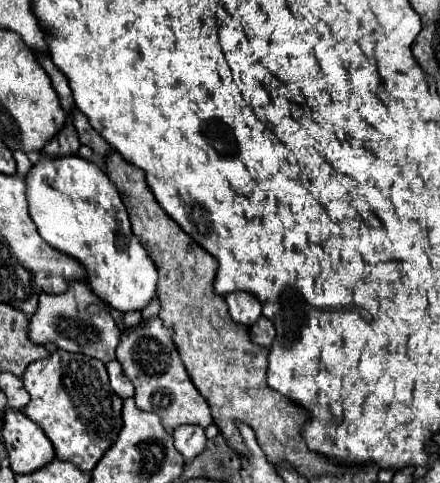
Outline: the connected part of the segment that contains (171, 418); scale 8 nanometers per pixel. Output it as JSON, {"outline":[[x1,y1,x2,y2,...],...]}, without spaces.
{"outline":[[151,317,149,321,141,321,139,325,123,331,117,347,117,361,121,363,123,373,129,377,129,381,135,385,137,407,141,411,157,413,167,431,173,431,175,427,185,423,201,425,201,427,213,423,207,401,195,389,175,349,173,329,165,327,159,317]]}

